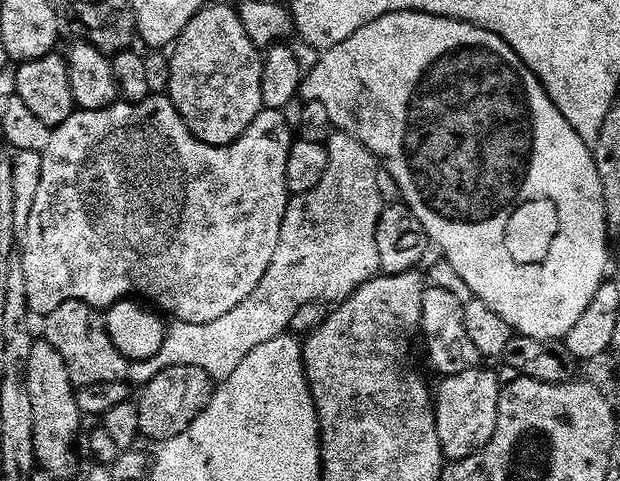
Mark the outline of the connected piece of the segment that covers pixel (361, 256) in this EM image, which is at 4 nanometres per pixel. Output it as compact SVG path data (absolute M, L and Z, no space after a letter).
M342 132L332 133L325 144L329 156L329 168L325 168L325 177L313 192L296 194L288 201L285 220L281 224L281 240L277 240L277 252L273 252L273 264L269 264L269 272L261 276L261 284L253 288L253 292L244 302L237 304L233 312L225 312L221 320L213 320L209 324L185 324L172 321L167 326L167 335L161 344L161 352L143 362L131 362L127 367L127 378L136 387L147 386L161 372L169 368L201 368L209 377L222 380L237 372L237 364L245 360L245 356L259 350L261 344L269 344L277 336L288 333L291 321L297 308L310 302L326 302L338 304L344 302L361 284L376 277L380 273L377 256L377 224L383 215L385 203L381 200L381 192L377 189L377 176L381 169L374 154L365 148L353 136Z

